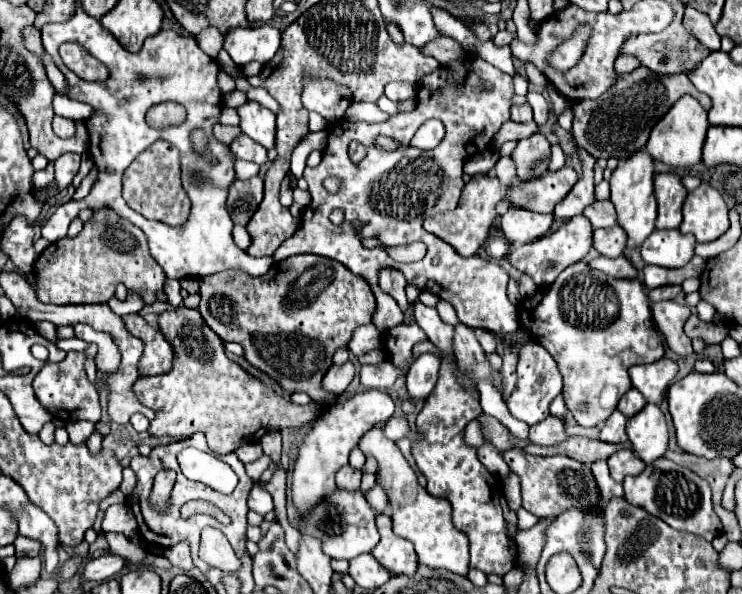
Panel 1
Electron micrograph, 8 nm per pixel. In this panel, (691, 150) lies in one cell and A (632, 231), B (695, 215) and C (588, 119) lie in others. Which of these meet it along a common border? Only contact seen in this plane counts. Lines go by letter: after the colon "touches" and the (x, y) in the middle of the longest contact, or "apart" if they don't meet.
A: touches (649, 154)
B: apart
C: touches (670, 108)

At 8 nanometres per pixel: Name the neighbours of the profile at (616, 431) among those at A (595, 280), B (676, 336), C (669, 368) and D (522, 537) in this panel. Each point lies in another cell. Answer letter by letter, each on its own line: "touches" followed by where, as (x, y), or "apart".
A: touches (608, 416)
B: apart
C: apart
D: apart

